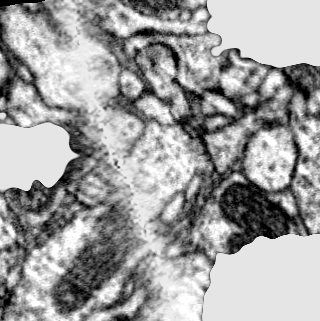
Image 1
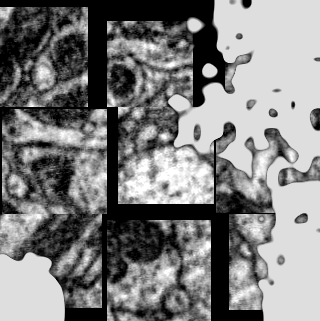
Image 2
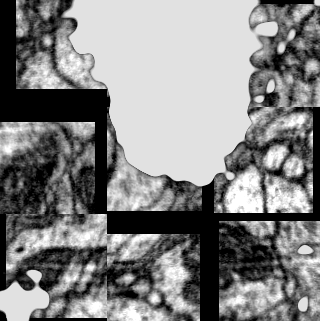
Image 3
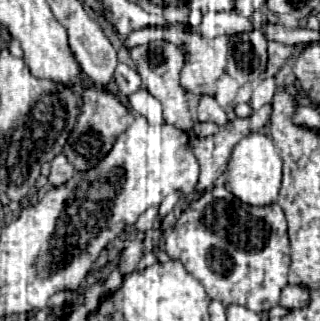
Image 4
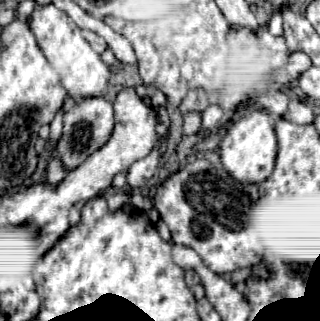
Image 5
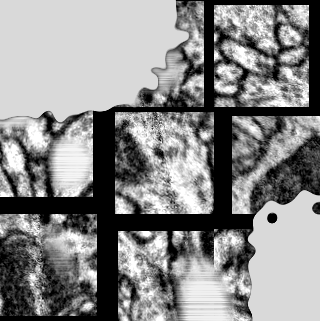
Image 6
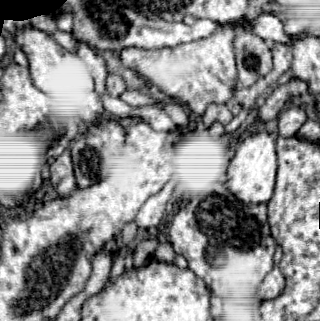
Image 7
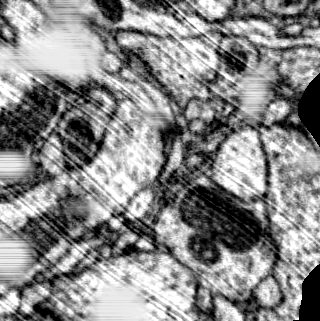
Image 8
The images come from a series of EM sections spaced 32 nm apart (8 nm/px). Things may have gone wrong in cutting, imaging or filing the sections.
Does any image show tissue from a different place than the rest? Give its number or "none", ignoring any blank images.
6

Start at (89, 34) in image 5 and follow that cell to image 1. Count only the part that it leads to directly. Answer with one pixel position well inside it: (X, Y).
(132, 86)

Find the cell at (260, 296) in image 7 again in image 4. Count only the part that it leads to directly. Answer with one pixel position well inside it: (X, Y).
(293, 297)

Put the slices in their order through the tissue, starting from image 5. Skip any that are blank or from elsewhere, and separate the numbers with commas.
5, 3, 7, 8, 2, 1, 4

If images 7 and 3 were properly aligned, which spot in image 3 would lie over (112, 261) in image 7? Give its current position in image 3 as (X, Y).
(102, 269)

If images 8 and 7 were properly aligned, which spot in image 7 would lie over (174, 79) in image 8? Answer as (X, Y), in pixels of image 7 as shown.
(190, 84)

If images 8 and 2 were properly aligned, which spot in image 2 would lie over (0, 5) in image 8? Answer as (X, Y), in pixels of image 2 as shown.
(239, 221)

